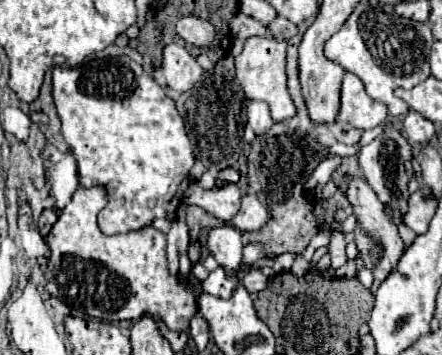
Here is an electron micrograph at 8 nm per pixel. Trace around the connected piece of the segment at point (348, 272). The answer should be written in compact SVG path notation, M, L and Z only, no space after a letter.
M356 256L354 260L348 260L344 266L340 266L340 268L336 270L336 276L350 280L350 278L356 278L362 268L364 268L364 266L362 266L362 258Z

